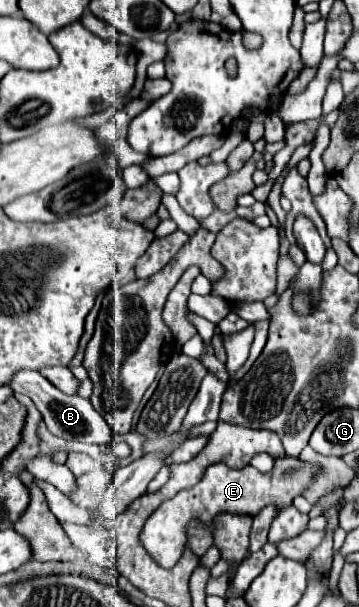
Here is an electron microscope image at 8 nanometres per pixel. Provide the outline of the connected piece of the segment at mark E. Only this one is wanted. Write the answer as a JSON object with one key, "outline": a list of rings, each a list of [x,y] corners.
{"outline":[[[290,456],[278,460],[278,466],[274,466],[272,472],[268,472],[268,474],[262,474],[252,466],[246,466],[242,470],[234,470],[234,468],[228,468],[224,462],[212,464],[206,468],[202,480],[196,486],[180,490],[176,496],[172,496],[170,500],[162,502],[156,508],[156,512],[146,520],[142,534],[140,534],[140,540],[142,540],[144,548],[150,552],[150,556],[162,568],[172,568],[182,554],[184,542],[188,540],[186,526],[192,522],[192,518],[200,518],[200,522],[210,532],[214,532],[212,522],[222,512],[254,516],[268,504],[290,506],[294,496],[302,494],[302,490],[310,482],[310,474],[312,474],[310,464],[300,462],[298,458],[290,458]]]}

